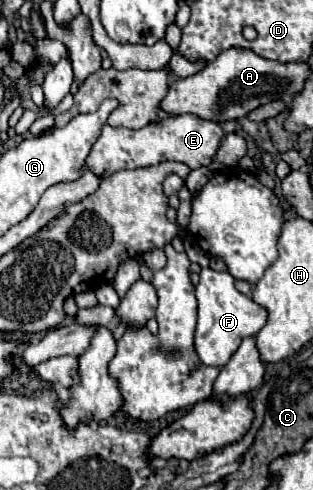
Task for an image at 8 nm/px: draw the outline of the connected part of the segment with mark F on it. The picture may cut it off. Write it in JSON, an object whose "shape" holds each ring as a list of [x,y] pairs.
{"shape":[[[201,268],[199,284],[195,288],[195,298],[199,306],[197,328],[195,328],[195,348],[203,364],[225,366],[233,352],[239,348],[245,336],[255,336],[267,322],[267,310],[253,302],[251,296],[241,294],[235,288],[235,280],[229,272],[215,272],[211,268]]]}

